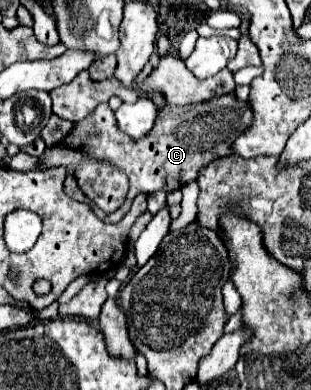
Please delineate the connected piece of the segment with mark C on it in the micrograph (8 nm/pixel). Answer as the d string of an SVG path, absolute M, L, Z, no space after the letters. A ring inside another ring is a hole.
M229 92L229 94L223 94L221 98L213 98L211 102L201 102L197 106L161 108L157 112L157 122L153 130L145 134L145 138L135 140L135 138L129 138L127 134L121 134L109 104L101 104L85 120L77 122L69 136L65 136L53 148L47 148L39 156L37 168L39 170L49 170L57 166L67 168L64 191L71 198L89 204L95 215L105 223L117 223L129 211L133 198L137 194L153 194L157 190L173 192L177 188L183 188L185 184L195 182L199 170L209 166L209 162L213 162L215 158L233 154L233 142L237 134L245 132L251 126L251 122L253 122L253 116L251 116L249 102L241 102L237 100L235 92ZM83 158L111 160L129 176L129 182L131 182L129 194L123 205L114 213L104 213L77 186L74 169Z

